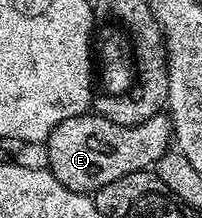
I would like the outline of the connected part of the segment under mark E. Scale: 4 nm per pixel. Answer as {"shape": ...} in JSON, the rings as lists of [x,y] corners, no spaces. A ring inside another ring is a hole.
{"shape":[[[88,113],[61,121],[47,138],[49,165],[47,170],[65,189],[84,193],[100,191],[109,181],[154,168],[157,160],[172,146],[173,128],[166,114],[160,113],[141,121],[136,127],[117,125],[104,115]]]}

